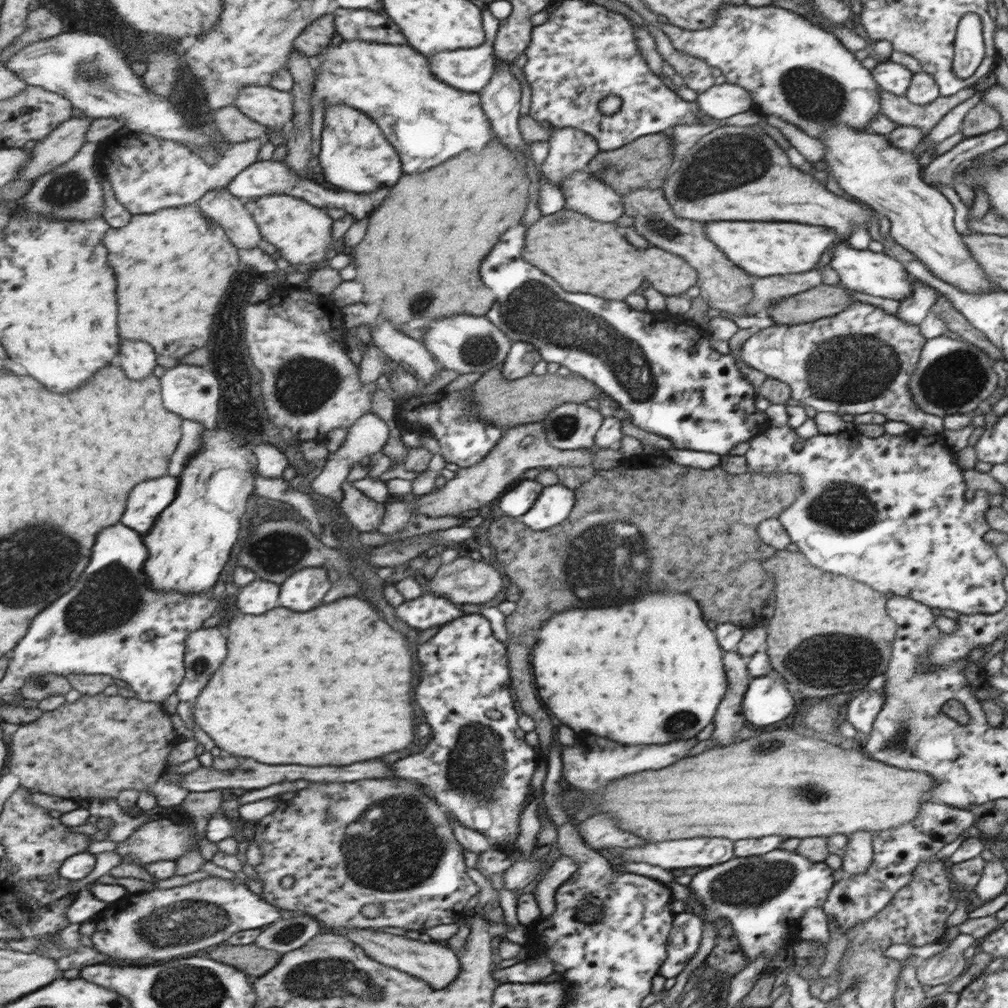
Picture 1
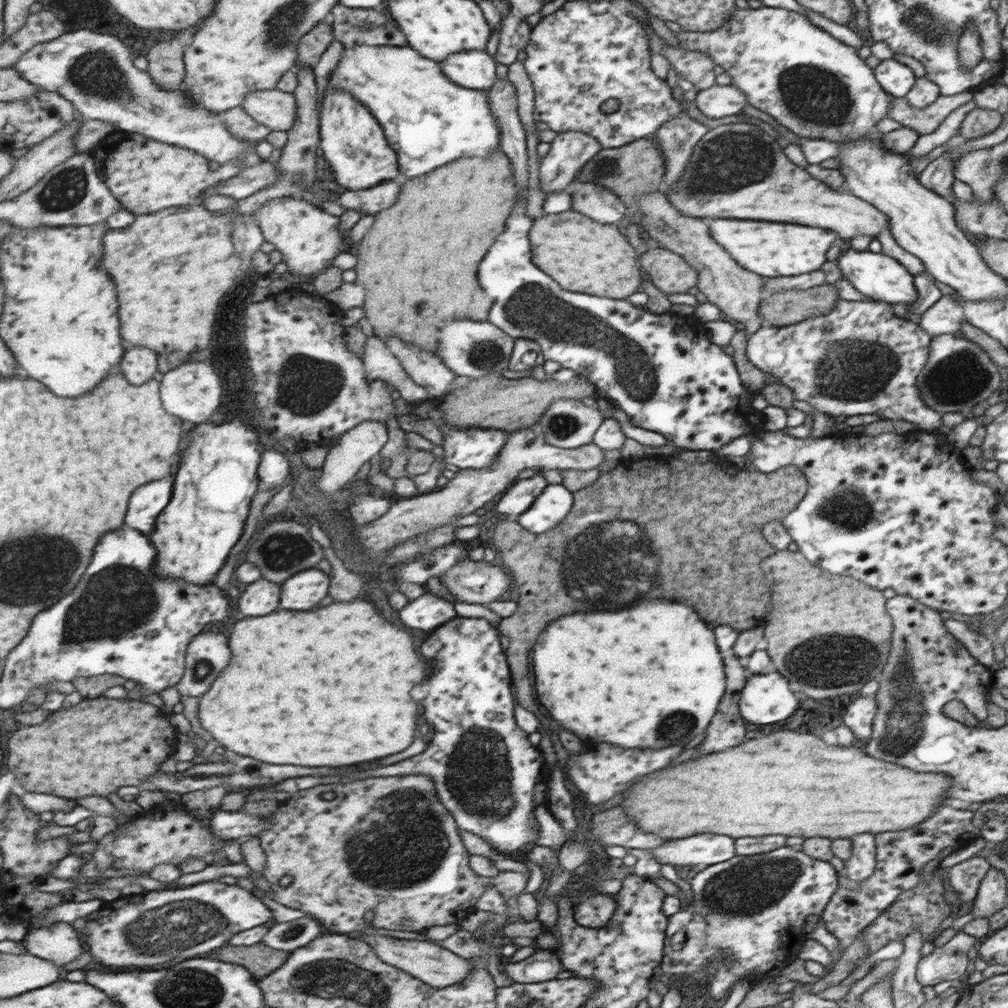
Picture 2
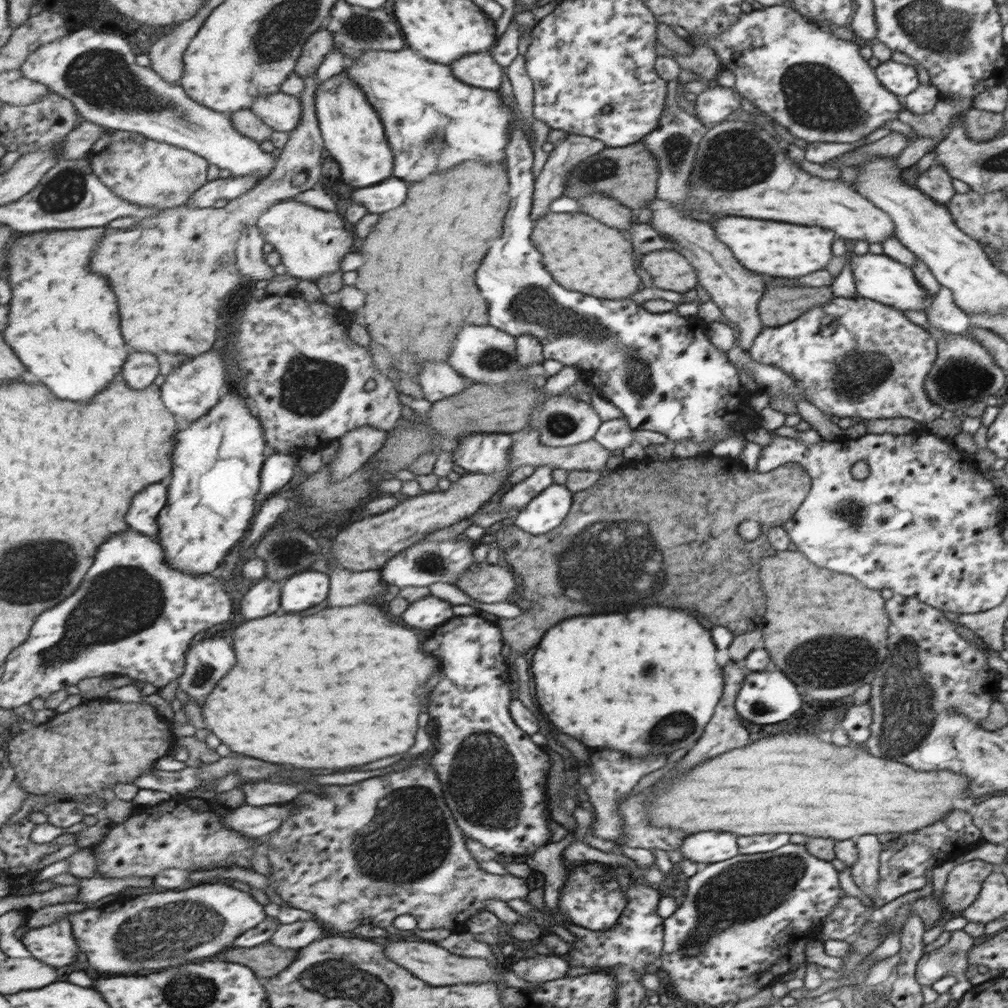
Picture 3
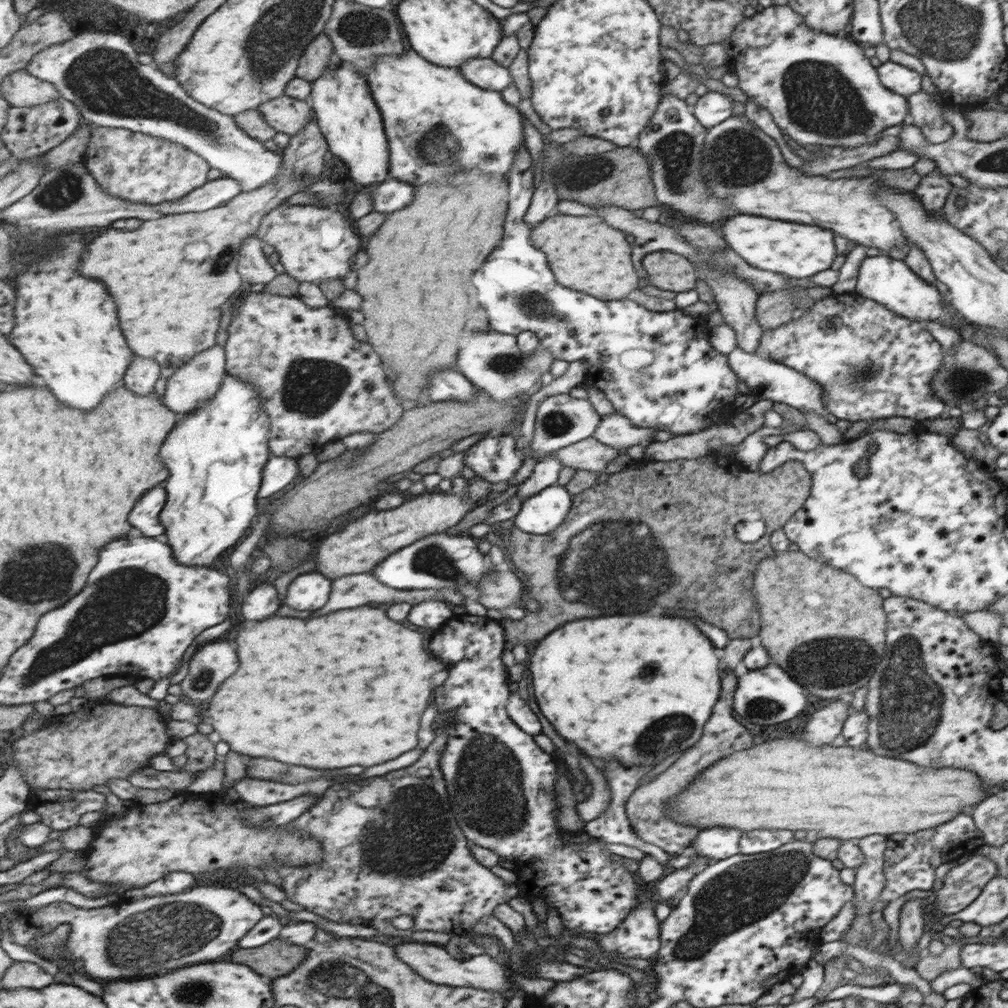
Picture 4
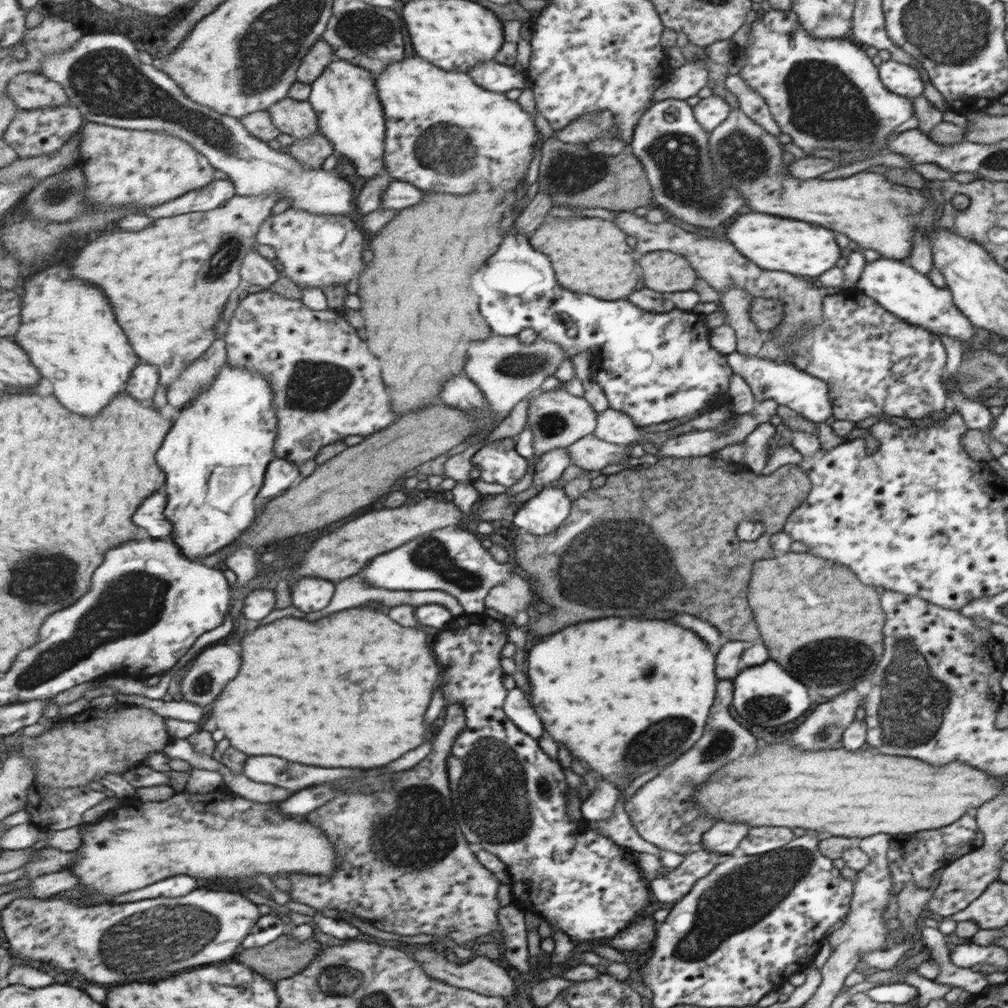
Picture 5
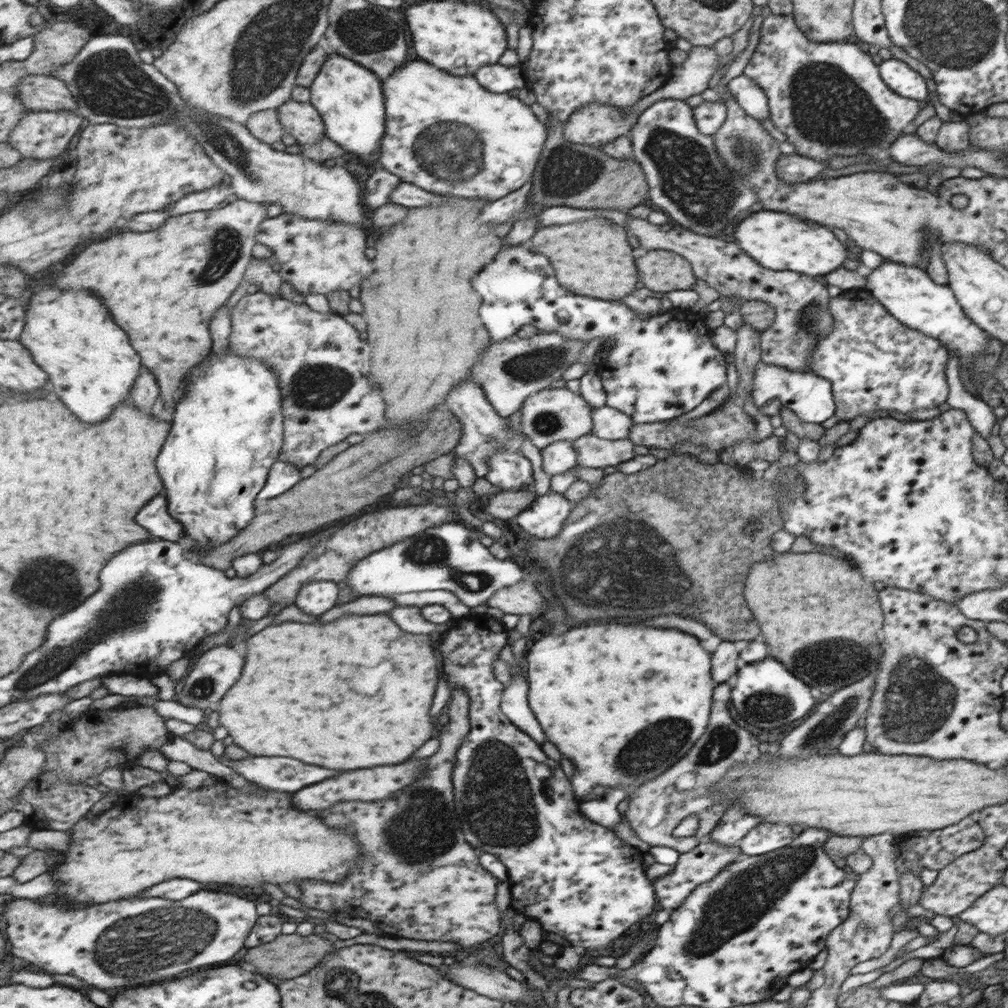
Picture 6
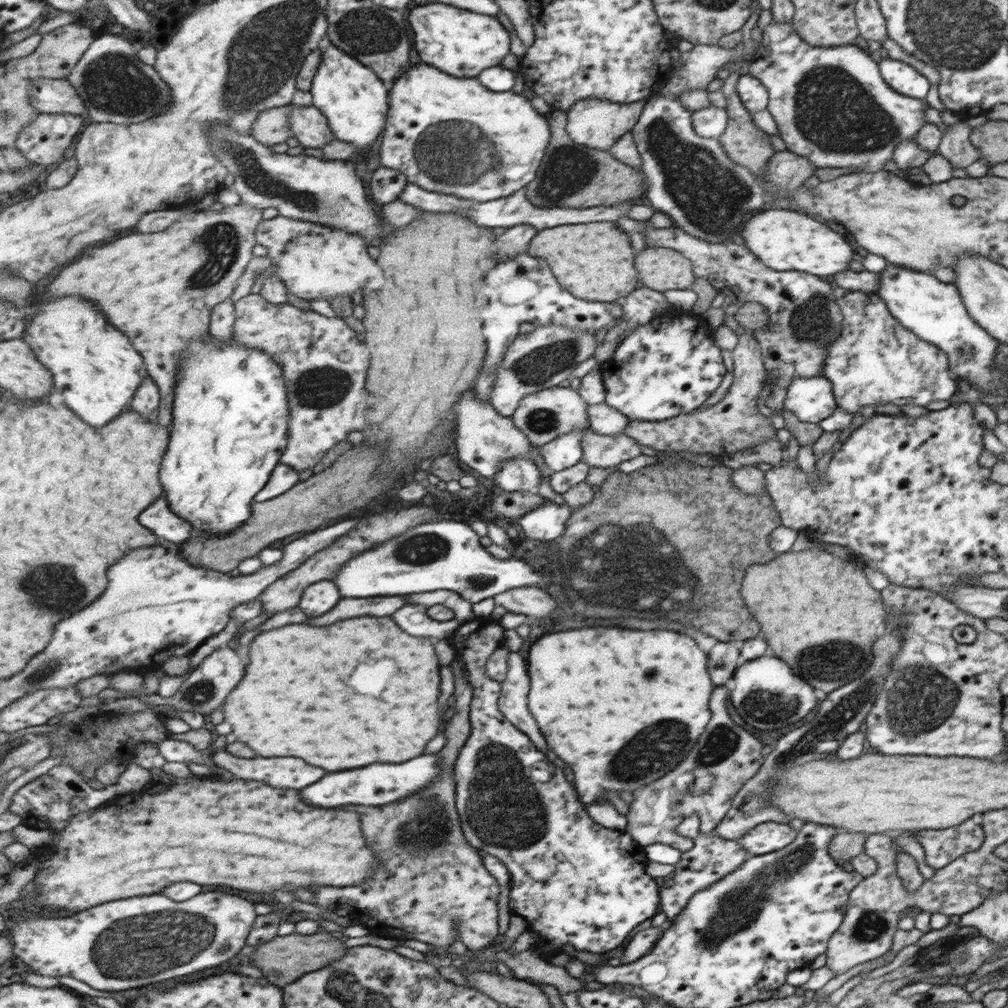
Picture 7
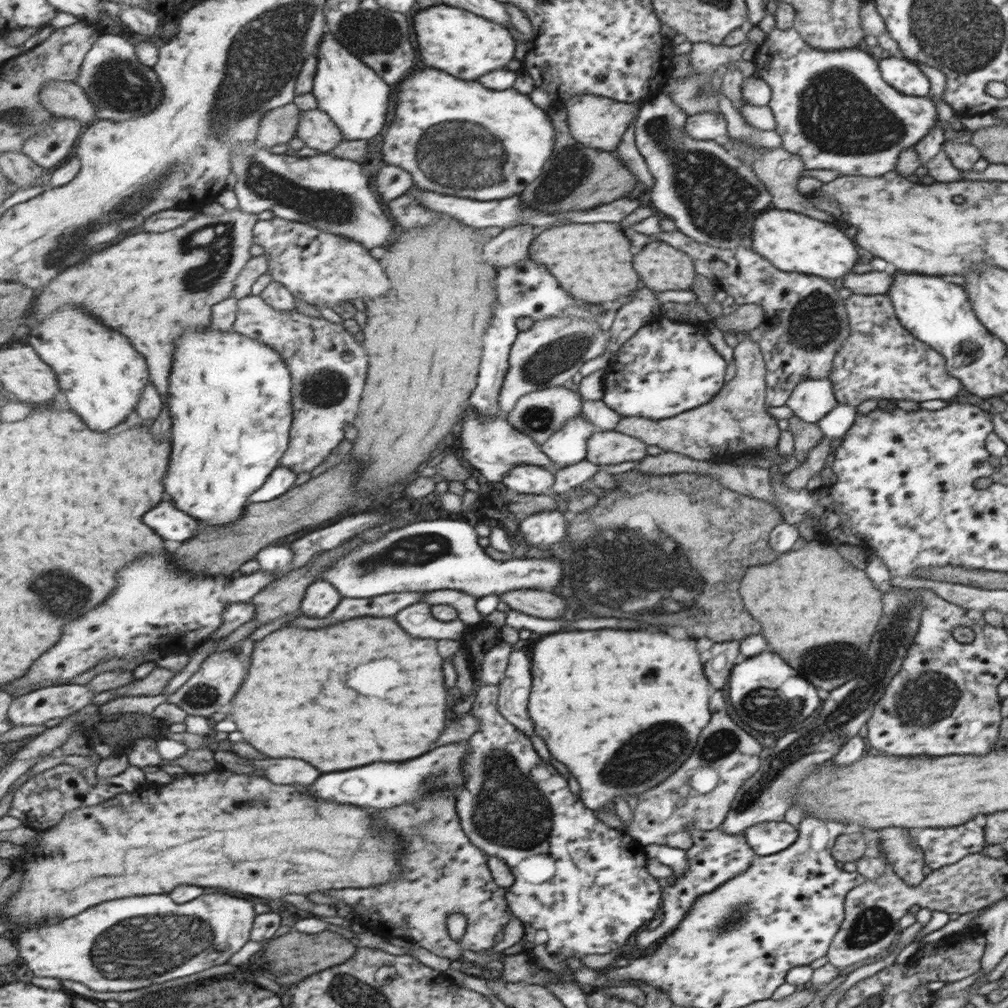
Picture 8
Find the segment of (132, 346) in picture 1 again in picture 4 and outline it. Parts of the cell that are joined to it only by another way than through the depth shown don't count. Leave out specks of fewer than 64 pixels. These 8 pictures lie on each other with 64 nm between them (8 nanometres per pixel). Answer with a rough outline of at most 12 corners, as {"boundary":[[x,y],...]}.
{"boundary":[[138,358],[125,386],[150,396],[163,376],[154,358]]}

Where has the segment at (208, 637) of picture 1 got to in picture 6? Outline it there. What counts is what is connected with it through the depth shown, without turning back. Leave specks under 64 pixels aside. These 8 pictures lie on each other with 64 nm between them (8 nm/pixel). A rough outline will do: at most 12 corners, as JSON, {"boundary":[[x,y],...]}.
{"boundary":[[228,645],[206,651],[178,702],[220,710],[246,658]]}

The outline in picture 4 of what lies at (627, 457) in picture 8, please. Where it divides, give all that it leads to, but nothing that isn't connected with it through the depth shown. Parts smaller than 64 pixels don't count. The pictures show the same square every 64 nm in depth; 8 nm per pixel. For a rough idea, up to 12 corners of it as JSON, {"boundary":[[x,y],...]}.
{"boundary":[[593,436],[545,454],[563,466],[602,472],[617,458]]}

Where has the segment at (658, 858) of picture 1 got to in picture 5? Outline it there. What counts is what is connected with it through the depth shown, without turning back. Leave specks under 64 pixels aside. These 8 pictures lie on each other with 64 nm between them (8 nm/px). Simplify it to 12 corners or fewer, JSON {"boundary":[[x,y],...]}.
{"boundary":[[716,821],[703,835],[702,849],[738,853],[748,823]]}

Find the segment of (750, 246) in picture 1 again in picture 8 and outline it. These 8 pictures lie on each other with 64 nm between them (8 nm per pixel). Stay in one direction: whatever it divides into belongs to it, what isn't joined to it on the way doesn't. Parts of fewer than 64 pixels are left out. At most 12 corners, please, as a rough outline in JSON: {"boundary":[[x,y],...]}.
{"boundary":[[757,218],[752,250],[784,272],[839,282],[858,260],[836,226]]}

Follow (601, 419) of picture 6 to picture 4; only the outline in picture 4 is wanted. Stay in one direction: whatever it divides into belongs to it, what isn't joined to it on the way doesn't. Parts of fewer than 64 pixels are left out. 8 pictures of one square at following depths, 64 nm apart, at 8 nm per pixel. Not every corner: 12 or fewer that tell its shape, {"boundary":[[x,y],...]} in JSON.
{"boundary":[[604,415],[593,437],[611,448],[648,443],[655,428]]}

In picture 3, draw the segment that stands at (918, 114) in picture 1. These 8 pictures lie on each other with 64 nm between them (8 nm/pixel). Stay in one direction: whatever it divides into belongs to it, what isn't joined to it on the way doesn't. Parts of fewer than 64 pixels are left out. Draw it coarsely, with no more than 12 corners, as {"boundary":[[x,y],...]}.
{"boundary":[[940,97],[924,116],[905,108],[899,121],[918,136],[950,134],[954,115],[973,107],[968,98]]}

